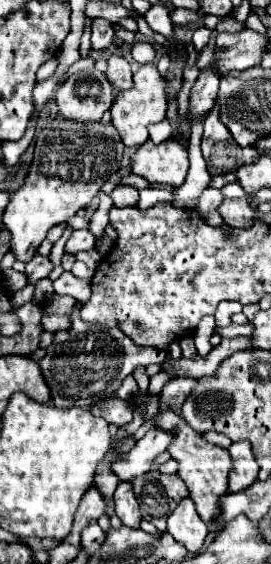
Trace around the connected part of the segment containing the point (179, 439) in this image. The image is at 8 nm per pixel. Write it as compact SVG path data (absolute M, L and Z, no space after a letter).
M136 389L130 393L128 401L132 403L134 409L138 409L142 405L140 411L144 415L144 421L154 421L154 425L160 427L162 431L174 433L174 441L172 441L172 445L168 445L168 453L172 455L174 461L178 461L178 475L190 489L190 499L196 503L198 515L202 517L204 523L210 525L218 517L218 513L220 513L218 501L228 489L228 473L230 473L230 465L232 465L228 451L204 441L202 435L192 431L192 427L188 427L188 423L184 423L184 419L180 415L176 415L174 411L168 409L160 415L160 395L152 395L148 389Z

